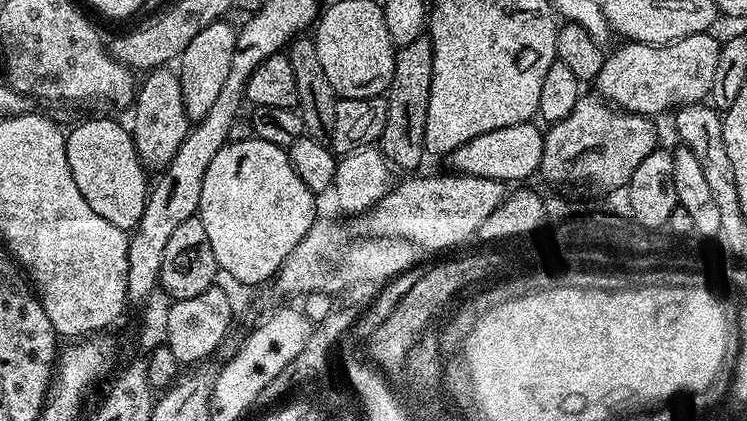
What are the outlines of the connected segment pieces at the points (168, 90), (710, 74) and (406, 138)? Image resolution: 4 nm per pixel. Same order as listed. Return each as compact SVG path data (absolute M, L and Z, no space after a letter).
M165 66L153 68L145 76L148 77L139 81L138 91L134 96L130 131L136 153L144 163L145 169L163 170L174 158L174 154L178 154L178 146L182 146L182 142L188 137L190 121L186 114L186 106L182 102L179 75L171 67Z
M699 32L669 44L621 45L605 55L604 65L594 81L595 91L617 109L656 118L674 104L695 104L711 93L721 46L721 41L712 34Z
M427 35L419 36L414 42L403 45L396 53L394 74L386 93L388 113L386 130L382 130L378 148L390 165L400 168L416 168L426 160L424 139L426 118L430 106L430 82L434 66L434 50Z

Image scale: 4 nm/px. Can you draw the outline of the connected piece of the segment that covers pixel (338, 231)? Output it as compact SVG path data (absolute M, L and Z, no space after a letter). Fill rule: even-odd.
M317 219L312 225L312 229L290 250L286 262L280 267L278 275L275 277L274 284L277 284L288 296L296 298L306 297L313 292L321 292L324 295L336 298L339 292L344 292L347 288L352 288L355 284L360 284L363 280L380 280L379 282L388 282L393 278L399 277L411 266L418 255L417 249L411 240L402 240L399 236L351 236L340 224L335 224L332 220Z

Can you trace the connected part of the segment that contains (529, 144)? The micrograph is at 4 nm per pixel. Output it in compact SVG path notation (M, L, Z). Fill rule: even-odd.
M535 123L502 126L502 130L490 130L486 134L478 134L478 138L470 138L462 146L450 153L450 161L457 173L491 180L524 180L527 176L536 176L542 162L542 146L544 132L535 128Z

